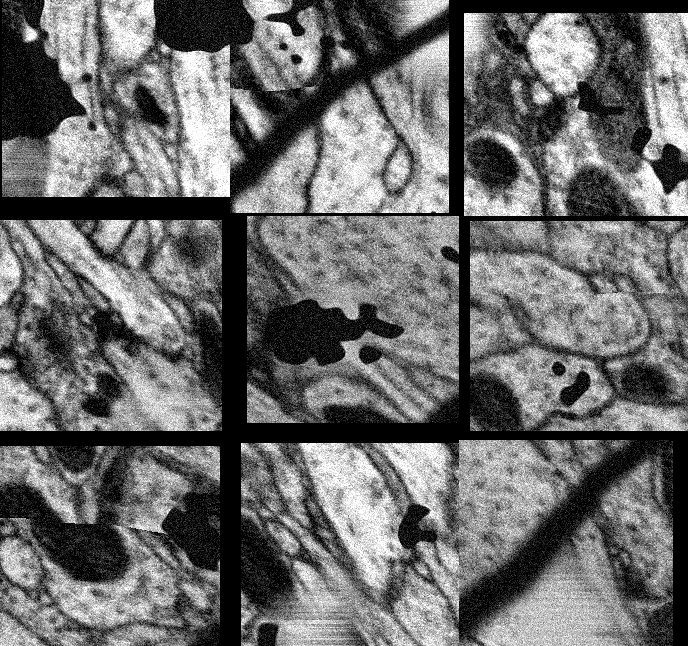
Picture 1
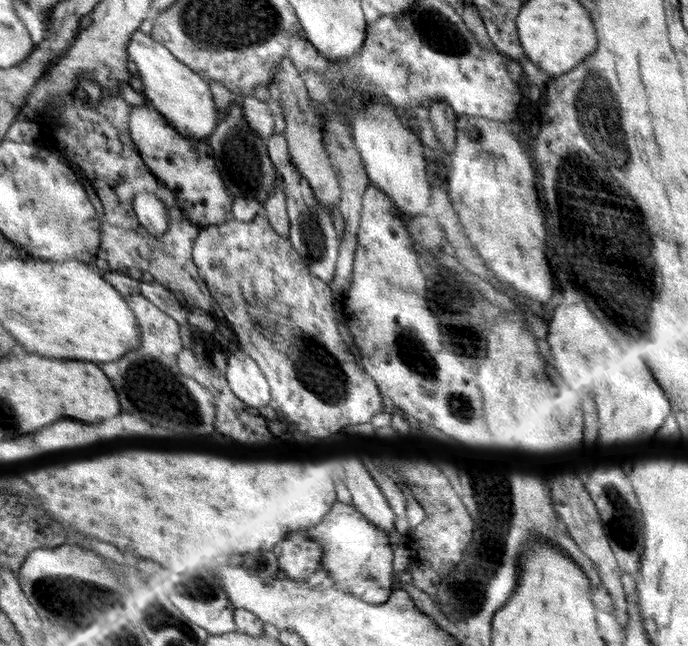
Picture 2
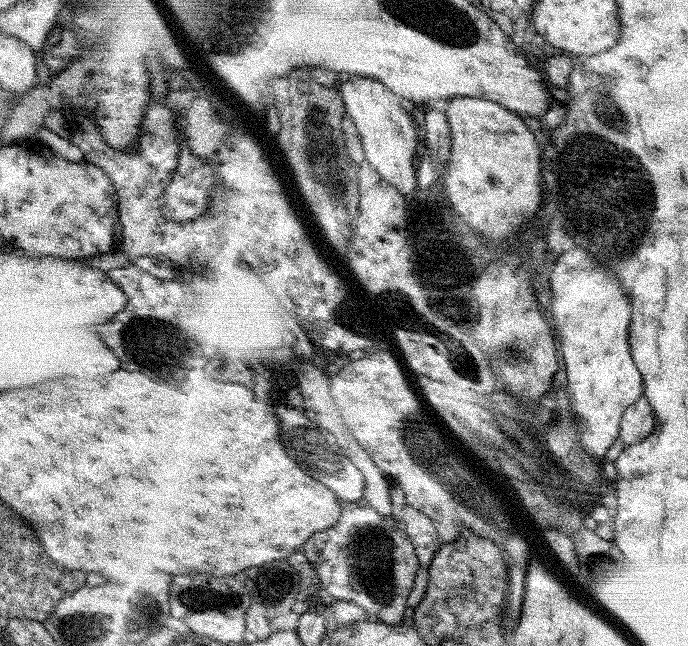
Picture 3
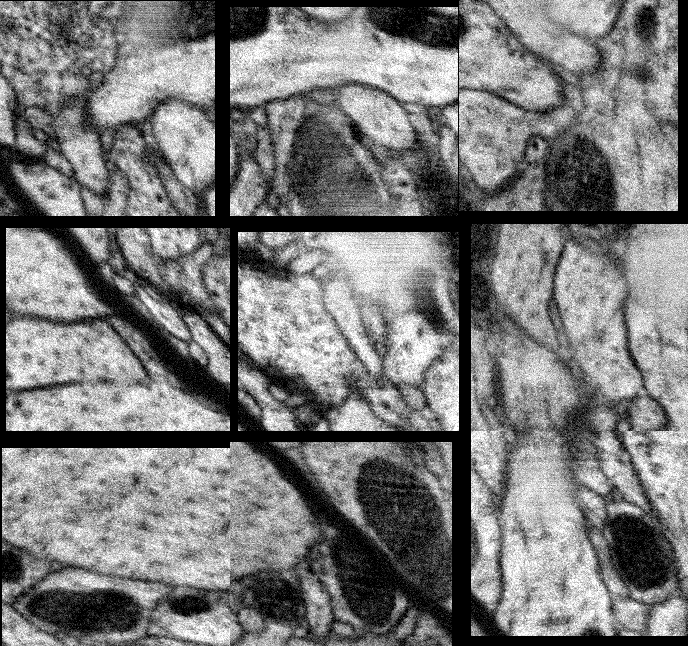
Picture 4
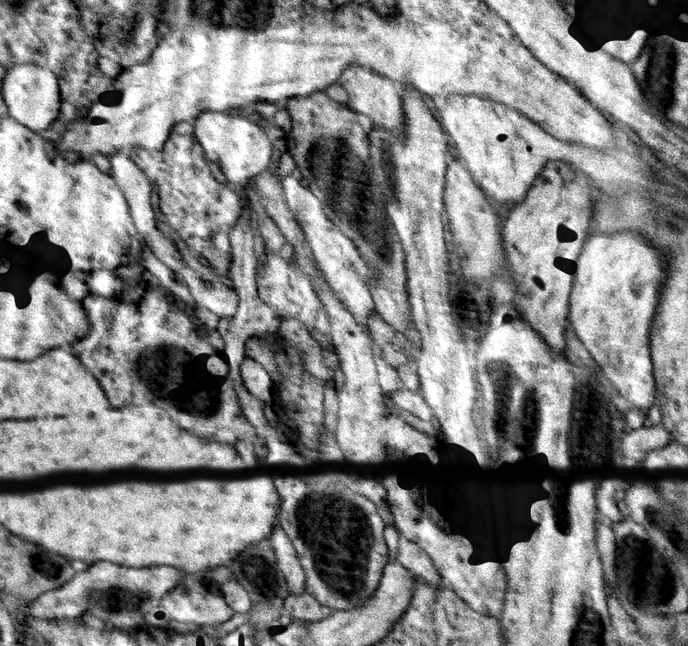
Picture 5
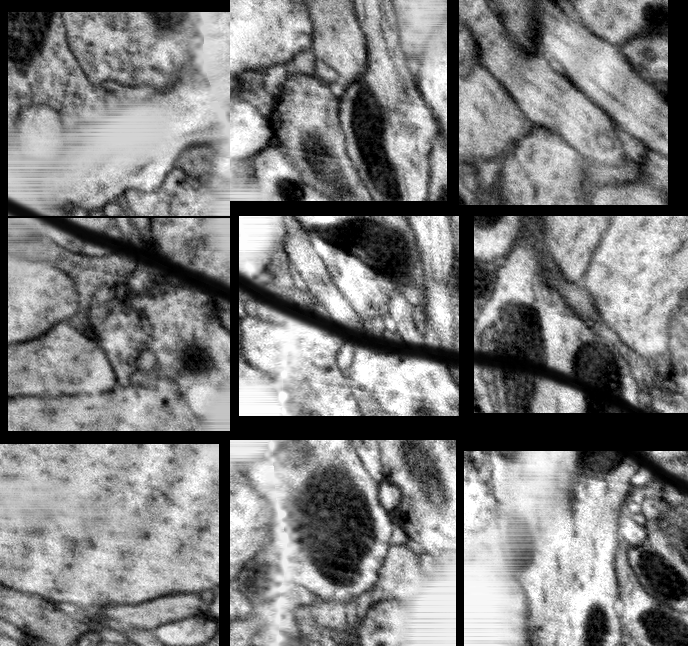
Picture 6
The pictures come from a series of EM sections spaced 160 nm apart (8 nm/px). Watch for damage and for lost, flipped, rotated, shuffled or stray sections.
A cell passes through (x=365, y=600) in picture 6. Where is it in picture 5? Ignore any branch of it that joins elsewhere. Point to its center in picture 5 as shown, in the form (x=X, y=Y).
(x=366, y=627)

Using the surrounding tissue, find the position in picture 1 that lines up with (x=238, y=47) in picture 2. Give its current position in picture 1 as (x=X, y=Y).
(x=208, y=277)

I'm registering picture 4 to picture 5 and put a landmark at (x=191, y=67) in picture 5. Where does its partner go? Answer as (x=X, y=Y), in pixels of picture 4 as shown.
(x=160, y=70)

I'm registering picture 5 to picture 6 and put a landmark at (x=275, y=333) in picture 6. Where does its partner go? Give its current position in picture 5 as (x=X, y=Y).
(x=252, y=374)

